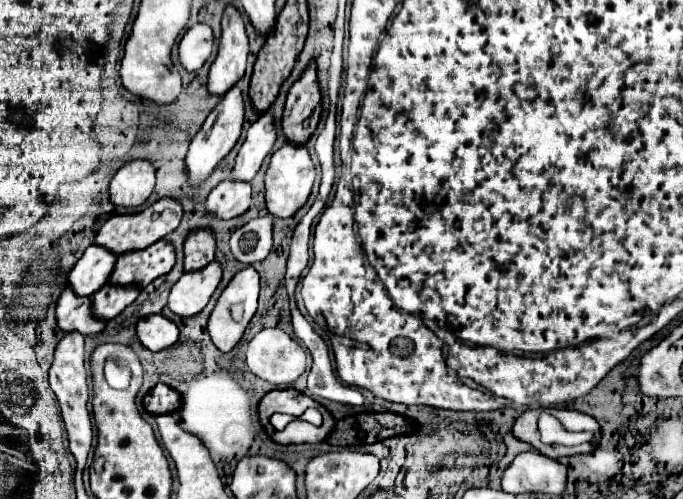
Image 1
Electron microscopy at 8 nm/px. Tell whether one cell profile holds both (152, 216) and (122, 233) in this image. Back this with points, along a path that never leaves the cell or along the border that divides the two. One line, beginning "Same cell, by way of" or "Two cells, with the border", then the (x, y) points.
Same cell, by way of (133, 219)

